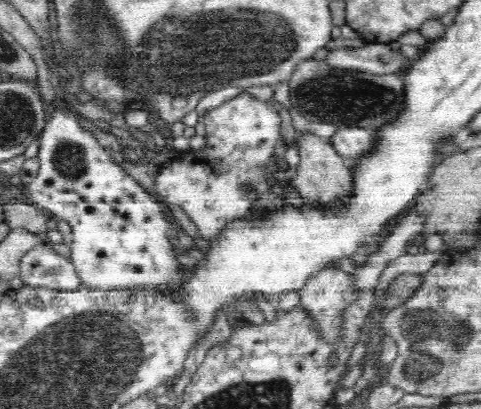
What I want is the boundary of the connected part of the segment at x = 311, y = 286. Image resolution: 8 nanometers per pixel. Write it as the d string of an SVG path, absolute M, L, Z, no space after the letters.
M346 266L323 267L306 279L306 286L300 291L300 303L313 314L321 335L330 341L340 335L336 330L340 323L340 312L347 303L357 298Z

